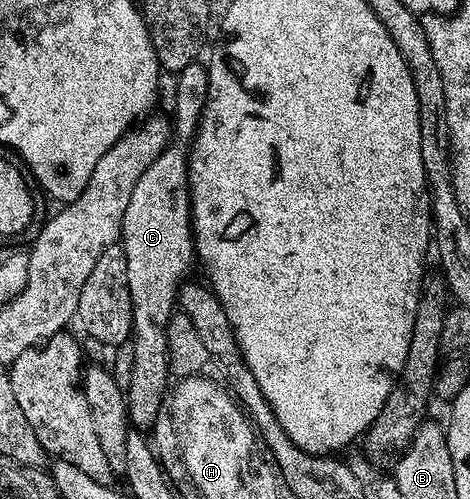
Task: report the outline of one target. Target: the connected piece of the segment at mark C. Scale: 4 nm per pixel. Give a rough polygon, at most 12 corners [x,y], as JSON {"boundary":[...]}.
{"boundary":[[177,71],[172,138],[124,211],[135,431],[170,381],[166,326],[196,266],[190,155],[208,100]]}

